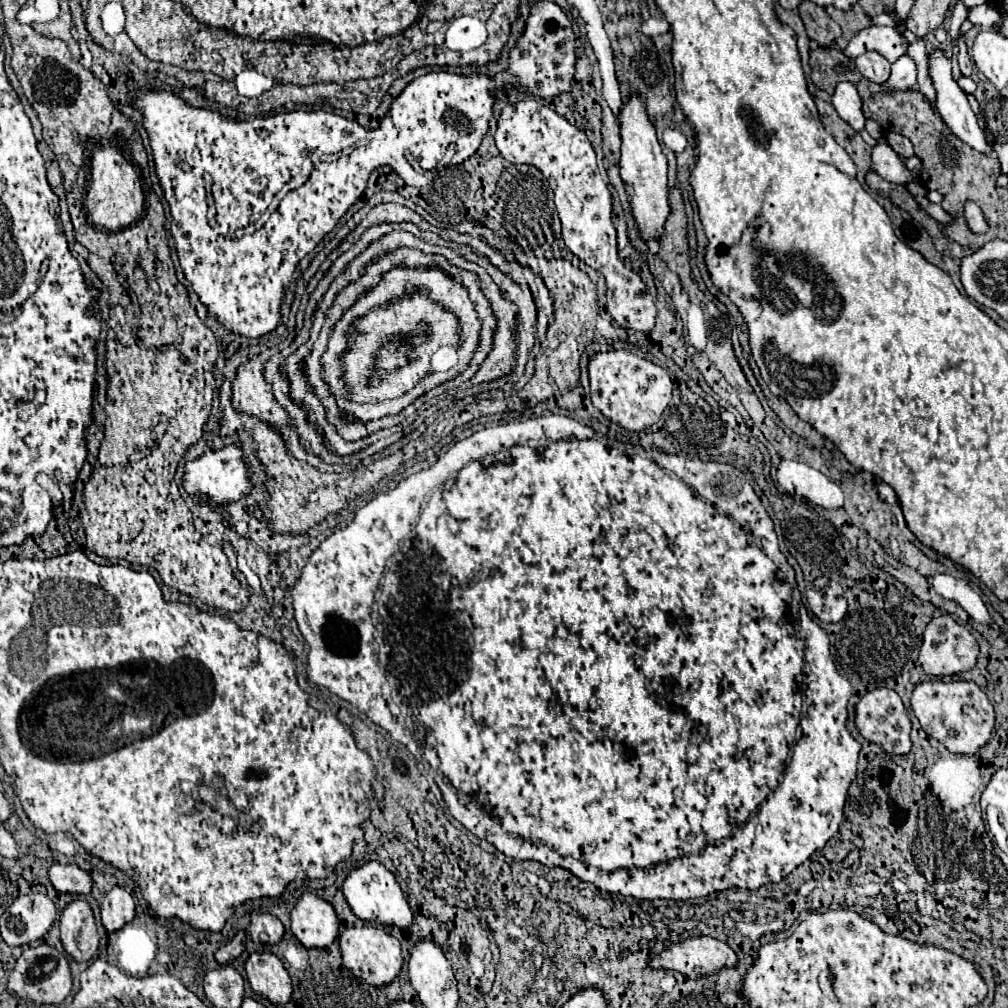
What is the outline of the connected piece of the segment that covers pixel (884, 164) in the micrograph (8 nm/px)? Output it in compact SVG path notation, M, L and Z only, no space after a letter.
M881 140L873 148L873 172L877 172L883 180L893 182L893 184L907 184L907 182L915 180L907 172L907 168L903 166L903 162L895 154L895 150L885 140Z

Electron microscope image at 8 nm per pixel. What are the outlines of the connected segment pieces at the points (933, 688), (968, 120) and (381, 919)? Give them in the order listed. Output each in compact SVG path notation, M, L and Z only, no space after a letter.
M967 680L921 682L913 690L911 708L921 722L921 728L953 754L977 754L977 750L987 744L995 722L995 712L987 694L975 682Z
M933 50L929 54L929 76L933 80L933 88L935 88L935 94L937 94L937 114L941 116L941 120L949 126L949 130L959 138L963 140L965 144L969 144L971 148L975 148L977 152L983 152L987 154L991 150L991 146L987 144L985 140L985 132L979 128L977 124L977 118L969 106L969 100L967 100L967 94L957 86L957 82L953 80L953 74L951 74L951 58L945 56L943 50Z
M367 862L357 870L349 872L343 884L345 898L359 920L365 922L379 922L383 926L399 926L409 928L413 922L413 912L395 880L395 876L381 864L381 862Z

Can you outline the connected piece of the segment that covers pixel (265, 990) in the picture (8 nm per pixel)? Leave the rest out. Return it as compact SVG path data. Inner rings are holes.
M255 952L247 960L247 978L251 990L271 1004L283 1006L291 1000L293 986L283 962L271 952Z

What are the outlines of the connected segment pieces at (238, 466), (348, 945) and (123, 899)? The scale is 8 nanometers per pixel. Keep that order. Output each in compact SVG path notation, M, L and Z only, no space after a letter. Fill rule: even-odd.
M235 444L225 446L223 450L217 450L217 452L207 450L203 456L187 462L185 466L187 466L185 476L183 476L185 490L191 496L197 494L201 498L201 502L209 504L209 506L213 506L213 502L217 506L223 506L223 504L227 504L231 500L239 500L243 494L247 494L253 488L251 482L249 482L247 464L243 462L243 452Z
M355 926L343 932L341 940L341 954L343 954L343 966L357 978L363 978L371 986L387 986L391 984L397 974L401 972L403 966L403 956L401 956L401 944L395 936L389 936L383 928L375 926Z
M117 886L105 894L101 904L101 922L107 932L121 930L133 918L135 918L135 902L127 890Z

